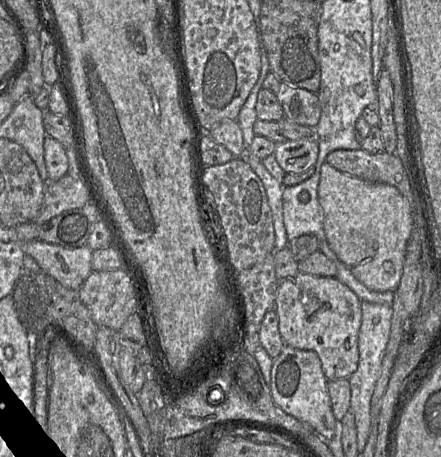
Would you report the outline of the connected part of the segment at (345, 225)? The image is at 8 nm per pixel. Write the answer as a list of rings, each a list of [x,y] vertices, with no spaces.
[[[324,162],[320,169],[318,201],[323,211],[326,239],[337,257],[369,290],[395,291],[402,276],[406,247],[413,230],[411,206],[398,189],[387,183],[369,182],[348,175]]]

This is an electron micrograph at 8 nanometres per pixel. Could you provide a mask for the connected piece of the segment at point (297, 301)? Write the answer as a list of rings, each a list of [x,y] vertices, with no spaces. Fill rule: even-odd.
[[[298,272],[294,277],[280,281],[274,310],[278,317],[278,328],[284,345],[314,351],[321,361],[327,380],[349,378],[356,371],[359,360],[358,333],[362,320],[361,300],[336,277],[314,276]]]

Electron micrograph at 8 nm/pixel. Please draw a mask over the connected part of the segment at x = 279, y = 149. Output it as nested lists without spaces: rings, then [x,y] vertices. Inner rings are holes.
[[[315,137],[275,143],[275,159],[285,173],[300,174],[315,166],[319,152]]]

